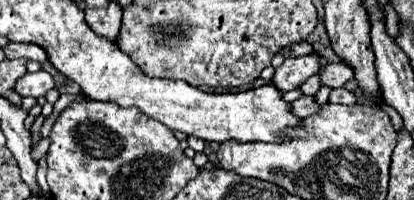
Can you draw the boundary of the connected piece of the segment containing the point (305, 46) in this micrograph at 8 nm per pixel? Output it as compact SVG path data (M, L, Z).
M300 42L300 44L292 44L292 46L288 46L288 48L282 48L276 56L274 56L274 60L272 60L272 66L274 68L278 68L286 58L294 58L294 56L306 56L306 54L312 54L314 52L314 48L312 48L312 44L308 44L308 42Z

